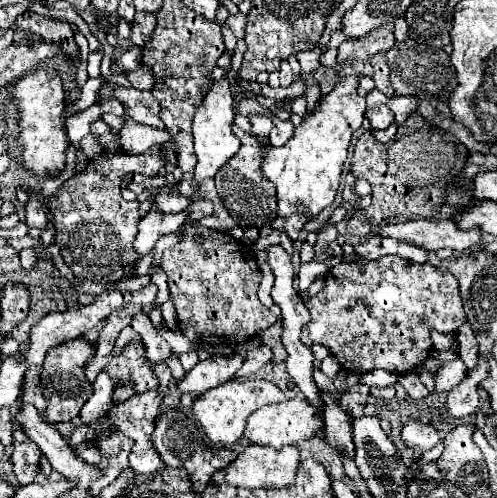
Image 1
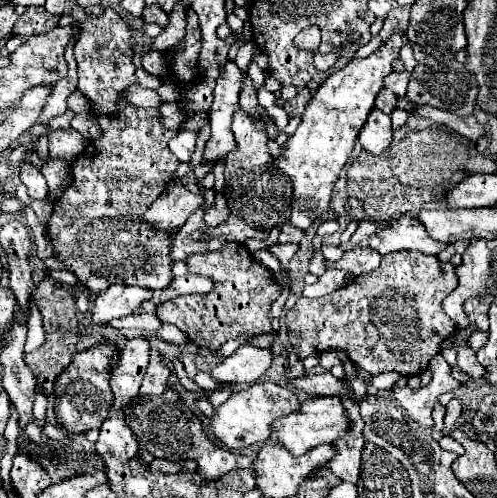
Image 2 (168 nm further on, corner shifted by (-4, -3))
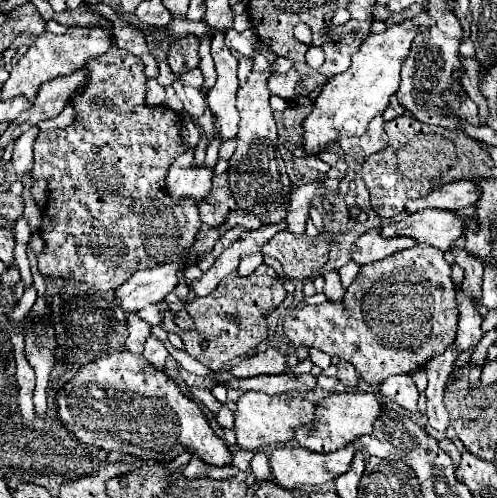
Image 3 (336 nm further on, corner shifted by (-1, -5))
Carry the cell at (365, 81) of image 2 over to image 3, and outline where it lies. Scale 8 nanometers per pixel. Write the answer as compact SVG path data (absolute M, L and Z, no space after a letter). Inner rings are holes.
M423 10L419 16L419 22L407 20L407 22L389 26L383 34L371 32L361 42L359 52L353 54L353 64L349 66L349 70L333 76L327 82L327 86L323 86L321 94L313 104L313 112L303 122L303 132L305 132L303 150L307 154L317 154L321 148L325 148L325 144L335 142L337 136L341 134L353 136L357 132L365 132L367 124L375 116L381 116L387 110L391 94L395 94L399 88L401 64L409 54L409 48L417 34L417 26L431 26L431 24L433 20L429 12Z

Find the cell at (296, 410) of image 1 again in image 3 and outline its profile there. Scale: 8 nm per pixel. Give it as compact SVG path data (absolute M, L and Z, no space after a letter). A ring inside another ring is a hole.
M343 392L343 394L329 394L323 402L317 404L315 420L307 426L299 426L295 430L295 440L313 452L335 452L345 444L357 440L363 434L369 434L373 422L383 412L383 400L369 392Z

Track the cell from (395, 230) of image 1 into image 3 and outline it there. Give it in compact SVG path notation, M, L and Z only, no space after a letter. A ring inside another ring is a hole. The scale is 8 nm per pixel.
M379 228L367 230L363 236L359 236L355 240L355 244L351 246L351 260L357 262L359 266L363 264L371 264L377 260L383 260L385 256L405 250L405 248L413 248L417 242L413 238L383 238L379 234Z

